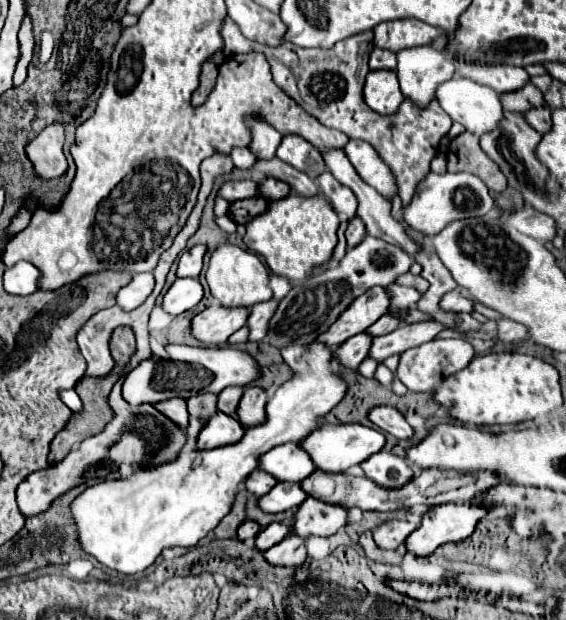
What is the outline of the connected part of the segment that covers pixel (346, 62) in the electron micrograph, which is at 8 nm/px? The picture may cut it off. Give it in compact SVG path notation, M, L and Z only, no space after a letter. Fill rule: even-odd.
M230 18L222 24L222 38L224 38L224 52L228 54L248 54L248 52L262 52L270 66L274 66L276 74L292 74L296 78L296 86L304 104L304 110L314 116L320 124L344 132L348 138L358 138L368 142L382 162L392 170L398 194L402 198L402 204L412 198L416 192L416 182L424 178L430 170L430 162L436 156L438 144L442 136L450 130L452 120L448 114L440 108L438 102L432 102L428 110L416 110L412 102L404 100L400 110L392 116L380 116L374 110L368 110L368 106L362 102L362 88L364 78L370 72L368 70L368 54L372 50L374 32L366 30L362 34L354 34L346 40L340 40L330 50L320 48L300 48L294 44L284 42L284 46L278 46L276 50L268 46L260 46L258 42L252 42L236 30L234 22Z

